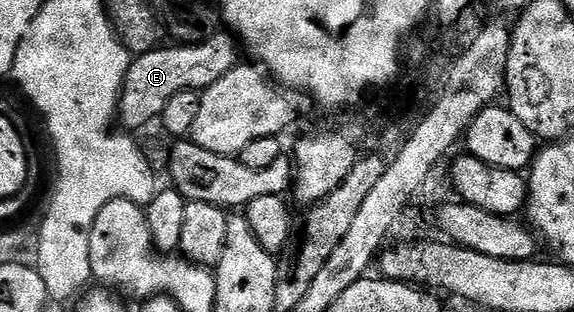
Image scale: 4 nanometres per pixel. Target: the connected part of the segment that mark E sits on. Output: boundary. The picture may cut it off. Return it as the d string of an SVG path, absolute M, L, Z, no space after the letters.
M220 31L196 45L172 44L172 49L157 47L145 55L135 57L123 80L123 89L119 92L119 108L117 121L124 130L143 129L150 121L158 122L165 111L165 103L177 95L177 91L194 89L202 91L221 75L233 71L233 67L240 64L241 45L230 32Z

